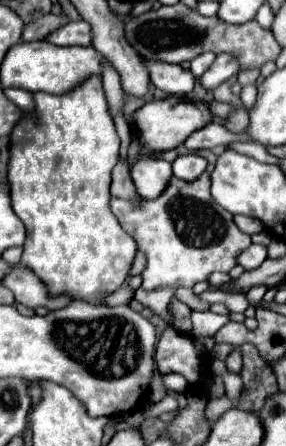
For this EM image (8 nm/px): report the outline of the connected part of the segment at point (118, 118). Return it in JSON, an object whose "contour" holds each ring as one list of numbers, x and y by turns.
{"contour":[[104,62,102,64,102,80,104,80,104,94,106,94,106,100,108,100,108,106,110,106,110,114,112,114,112,120,116,124,116,130,118,130,118,136,122,138,122,146,120,146,120,158,124,162,128,162,128,146,130,146,130,126,124,118,124,90,120,86,120,76,116,74,114,66,110,62]]}

